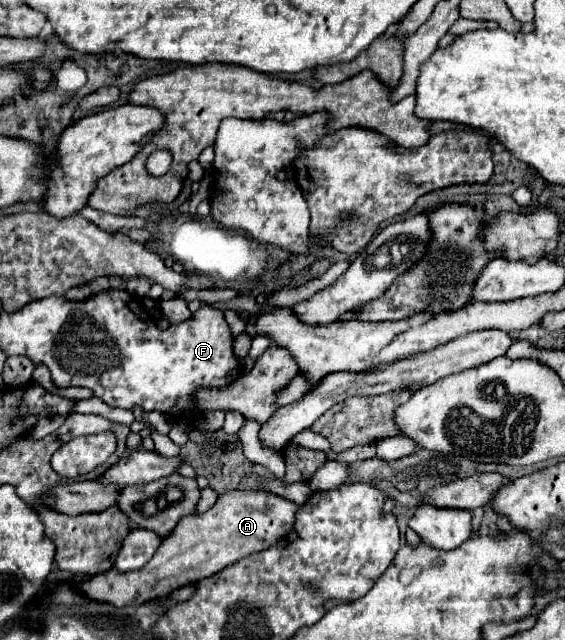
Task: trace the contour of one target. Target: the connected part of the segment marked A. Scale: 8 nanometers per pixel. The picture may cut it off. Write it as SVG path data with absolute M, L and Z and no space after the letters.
M232 490L222 494L208 512L190 514L182 518L176 530L166 540L162 540L152 560L140 570L122 574L112 568L82 582L70 580L70 584L82 596L88 596L96 602L112 604L116 608L124 608L130 604L146 604L148 600L164 598L182 586L208 578L244 556L262 552L264 548L268 550L294 528L296 510L298 506L294 502L270 492Z

